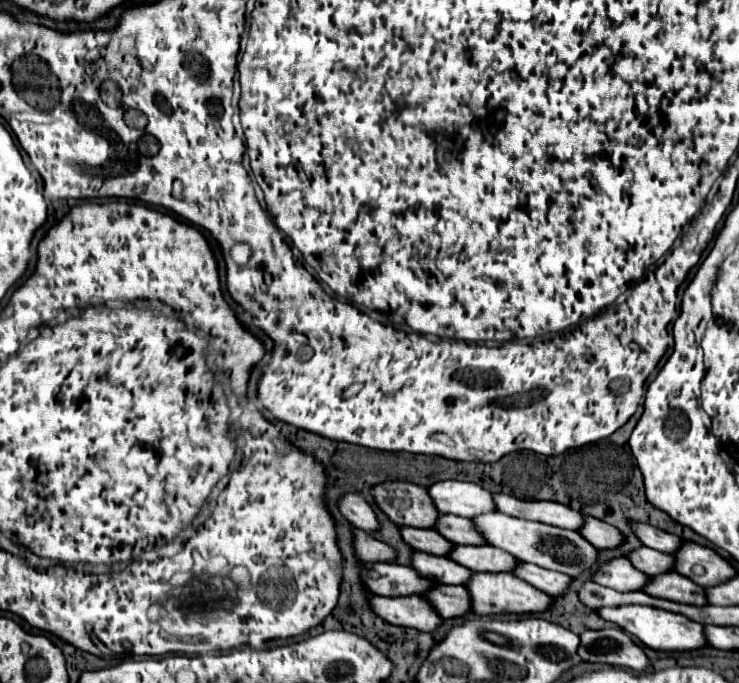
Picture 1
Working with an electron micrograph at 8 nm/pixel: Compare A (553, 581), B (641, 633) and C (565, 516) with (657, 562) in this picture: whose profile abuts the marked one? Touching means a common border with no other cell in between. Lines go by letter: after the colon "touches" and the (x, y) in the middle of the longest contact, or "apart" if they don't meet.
A: apart
B: apart
C: apart

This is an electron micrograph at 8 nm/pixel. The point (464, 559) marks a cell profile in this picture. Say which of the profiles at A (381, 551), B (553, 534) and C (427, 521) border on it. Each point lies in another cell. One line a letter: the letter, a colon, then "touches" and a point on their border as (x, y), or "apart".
A: apart
B: touches (503, 550)
C: apart

